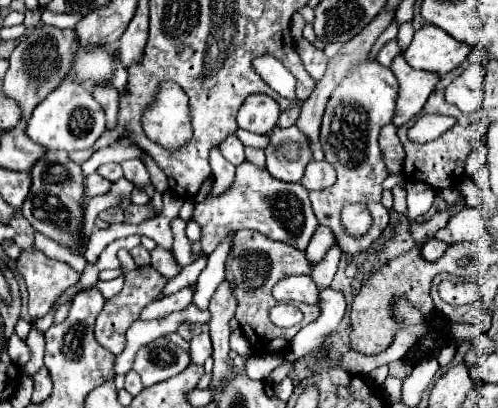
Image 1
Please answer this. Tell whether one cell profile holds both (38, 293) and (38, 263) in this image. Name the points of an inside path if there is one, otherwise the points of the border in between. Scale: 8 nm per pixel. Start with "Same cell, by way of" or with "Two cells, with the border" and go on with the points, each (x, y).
Same cell, by way of (44, 280)

